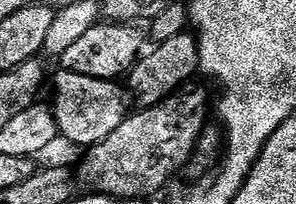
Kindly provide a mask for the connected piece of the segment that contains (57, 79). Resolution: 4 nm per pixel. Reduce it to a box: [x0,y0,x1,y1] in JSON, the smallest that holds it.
[51,68,131,147]

